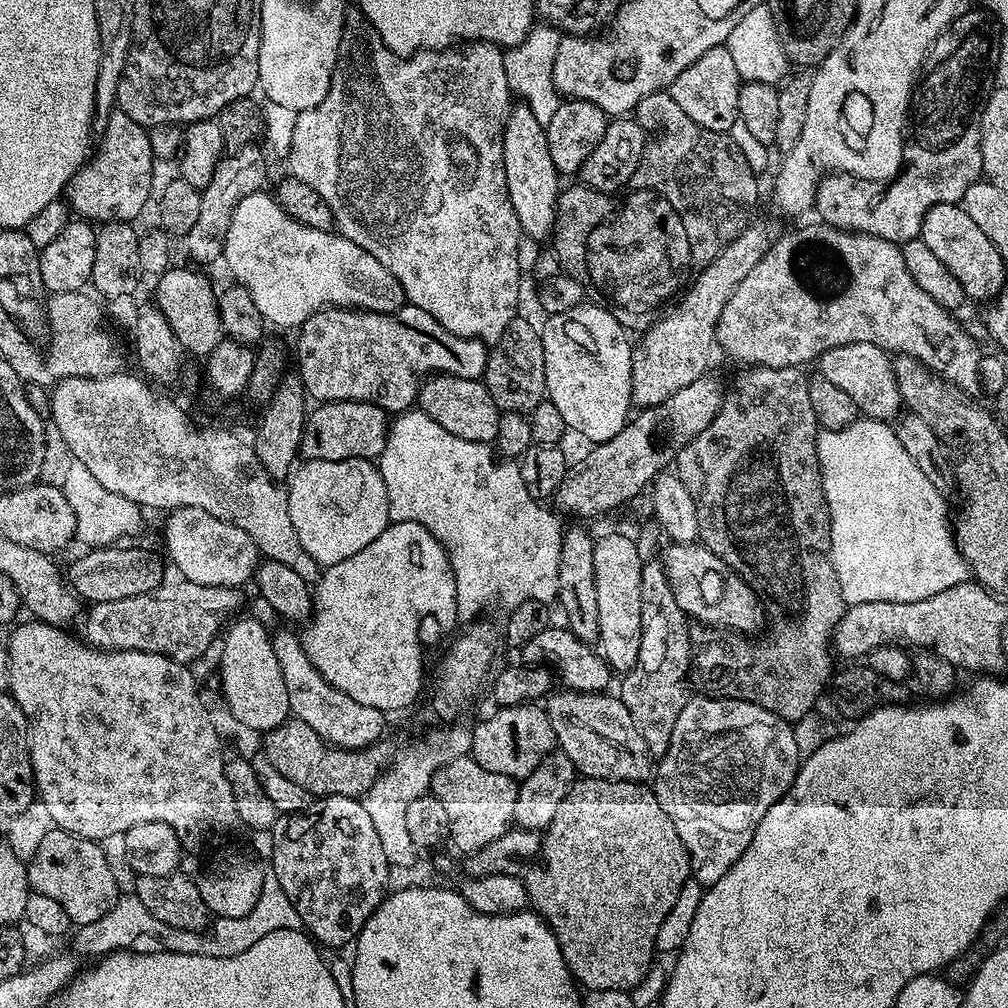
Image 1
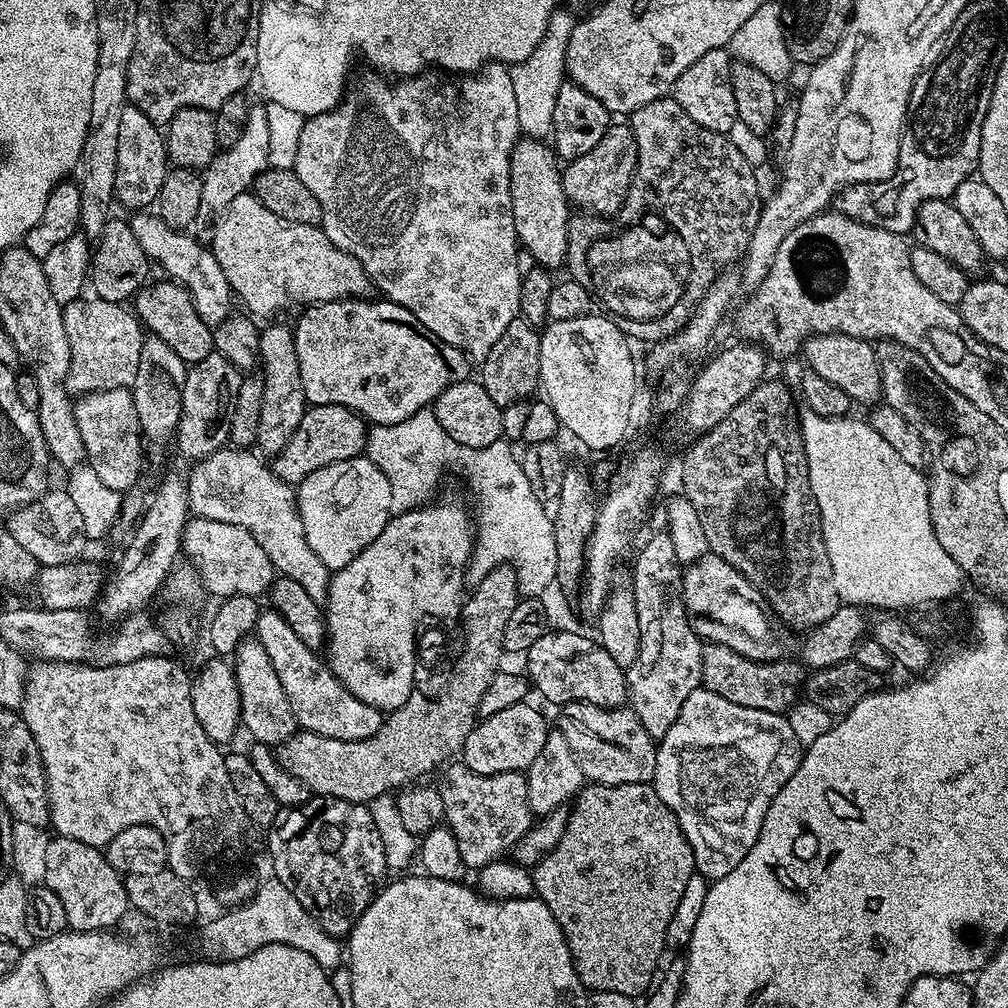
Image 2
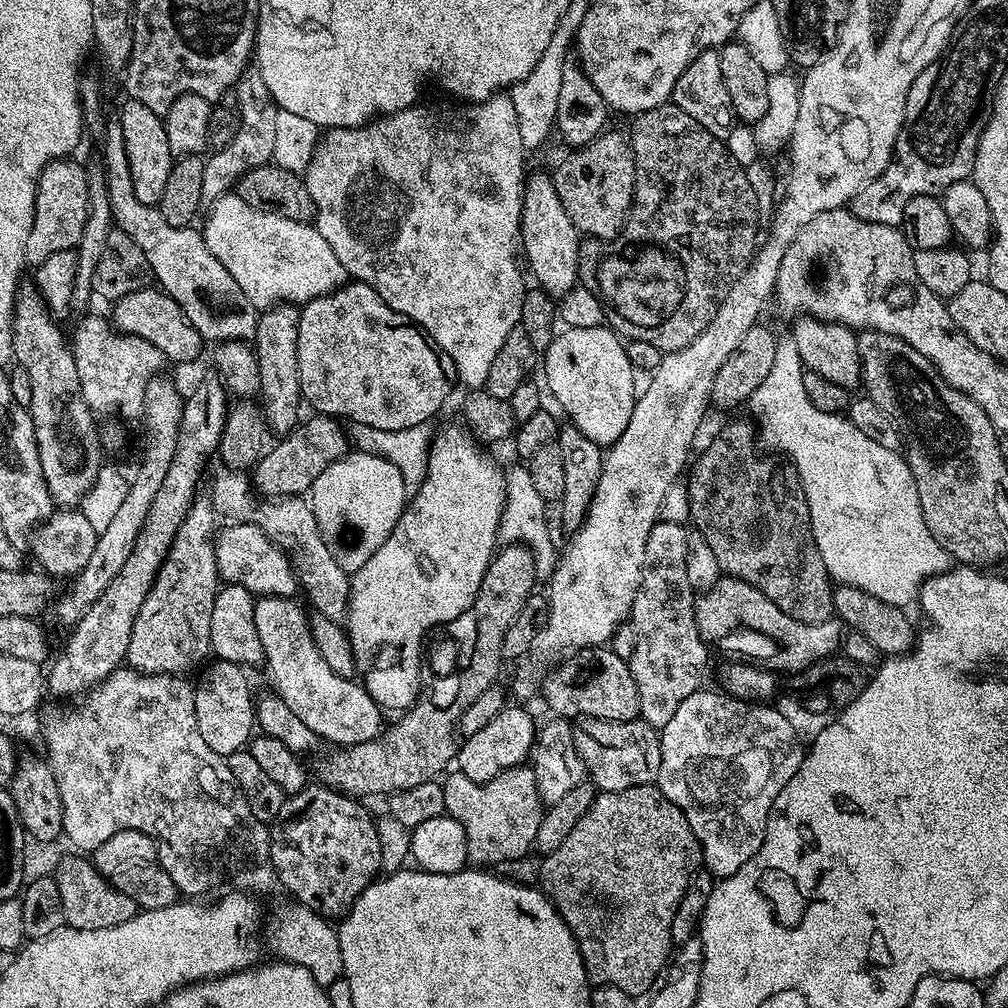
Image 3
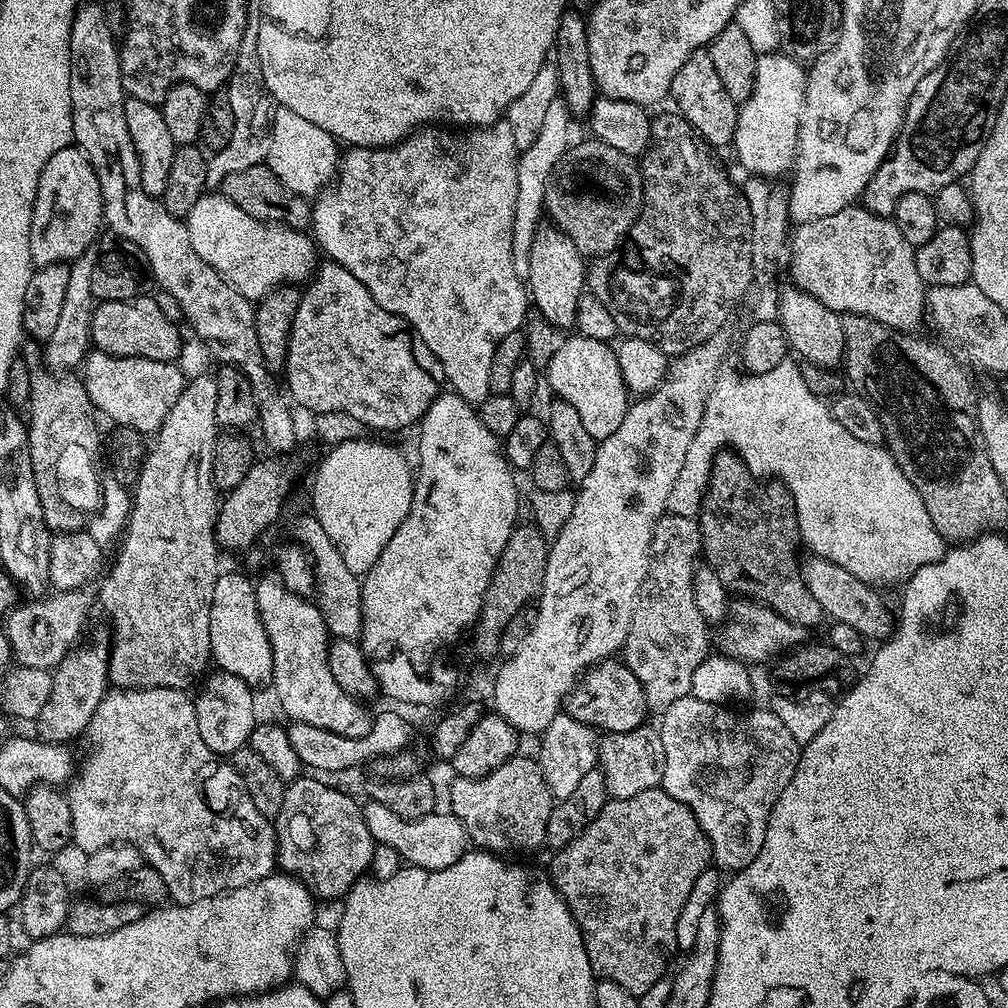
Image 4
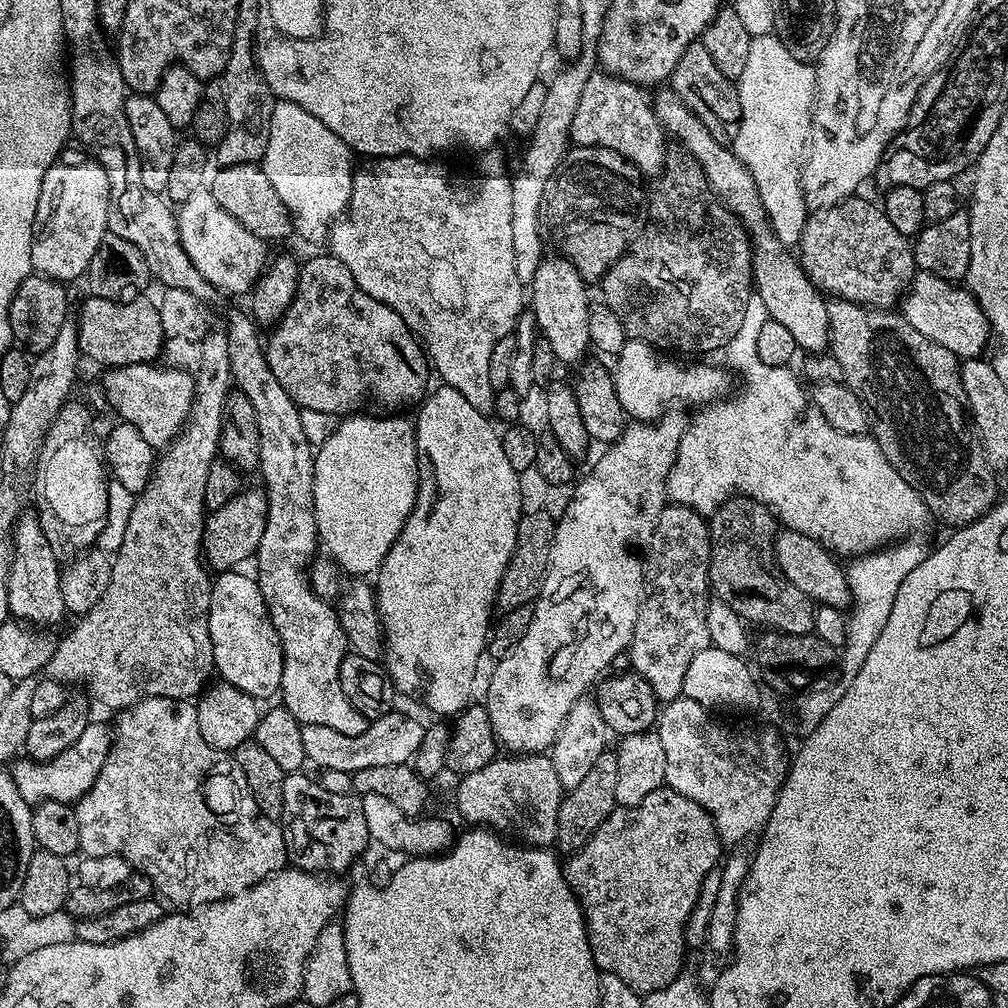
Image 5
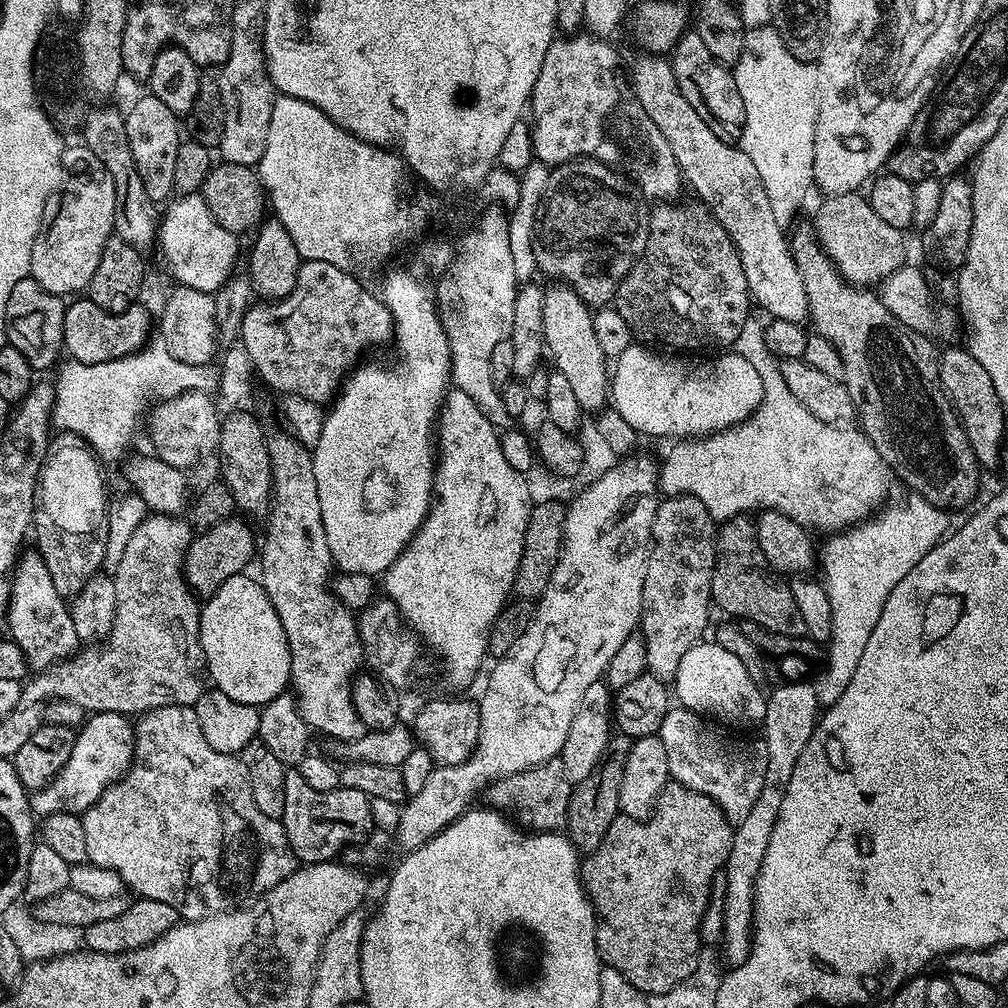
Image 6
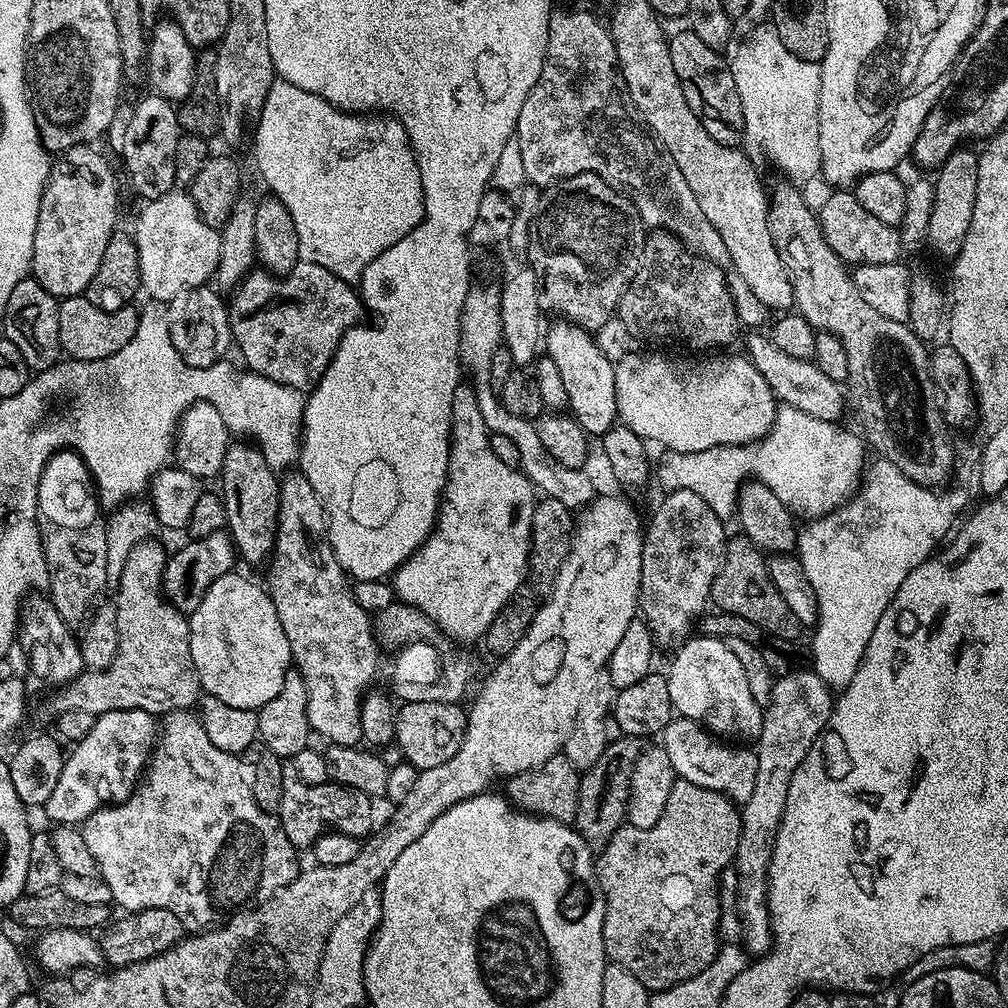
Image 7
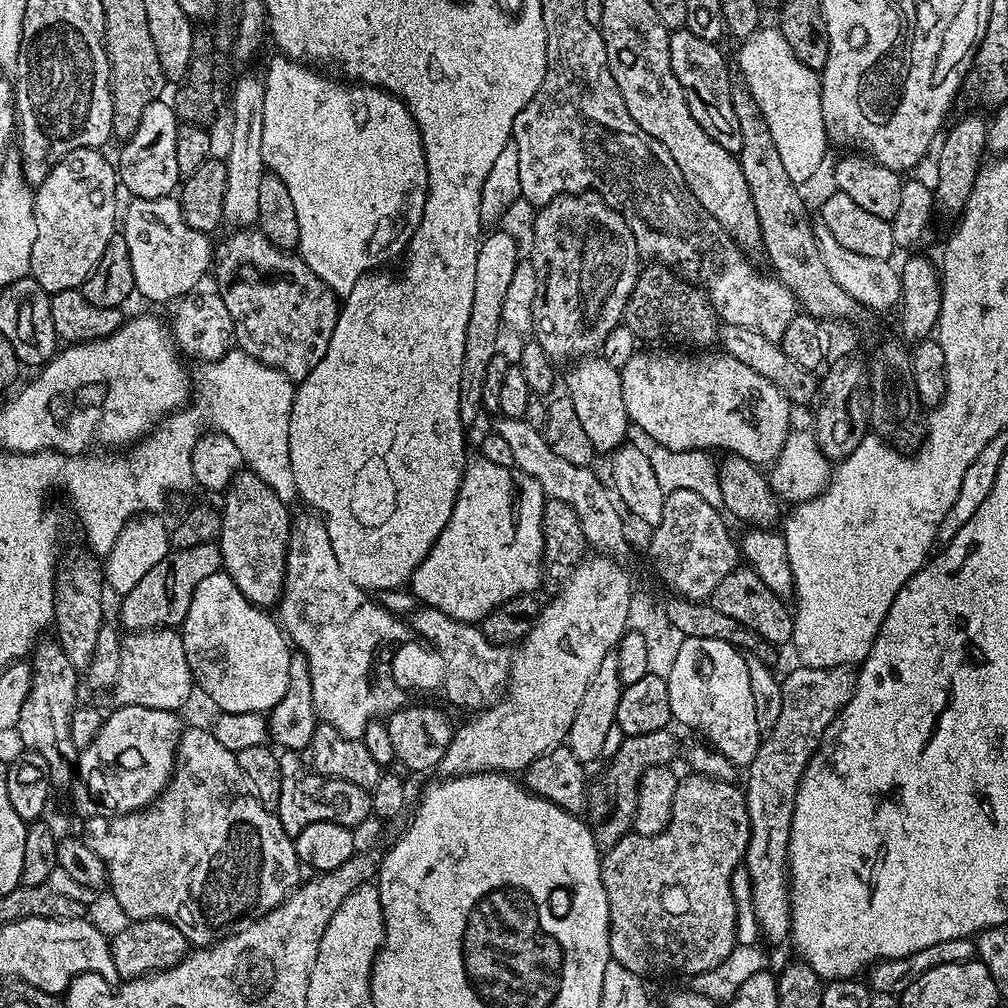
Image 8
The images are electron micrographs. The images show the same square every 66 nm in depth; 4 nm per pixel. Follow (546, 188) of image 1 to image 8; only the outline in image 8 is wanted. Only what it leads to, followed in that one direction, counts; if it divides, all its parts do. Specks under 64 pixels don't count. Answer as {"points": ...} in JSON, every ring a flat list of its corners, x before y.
{"points":[[581,358,571,365,572,377,567,391,574,402,574,410,582,418,582,426,590,437,593,449,615,450,629,439,630,421,626,414,626,402,620,393,620,369,612,368,602,358]]}

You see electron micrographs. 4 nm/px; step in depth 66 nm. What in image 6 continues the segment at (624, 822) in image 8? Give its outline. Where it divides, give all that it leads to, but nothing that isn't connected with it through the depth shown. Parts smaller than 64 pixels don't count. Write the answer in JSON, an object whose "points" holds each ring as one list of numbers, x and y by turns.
{"points":[[613,734,606,742,604,759,599,766,586,778,582,778,572,790,570,806,568,807,568,826,566,835,576,845,577,853,587,854,598,850,602,838,606,838,606,830,621,815,620,795,622,794,622,770,626,766,628,751,633,737,623,734]]}

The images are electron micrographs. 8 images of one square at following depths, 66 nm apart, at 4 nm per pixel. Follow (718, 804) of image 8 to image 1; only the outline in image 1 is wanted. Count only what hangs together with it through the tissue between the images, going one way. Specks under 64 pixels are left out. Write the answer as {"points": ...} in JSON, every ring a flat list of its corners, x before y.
{"points":[[593,776,578,778,570,786,566,798,562,798,550,826,543,829,542,843,538,862,529,867,523,877,524,888,528,892,528,904,534,909,537,916,547,922,552,933,558,938,560,949,564,955,568,969,572,971,573,977,581,989,588,992,598,990,618,990,619,992,631,993,648,976,652,968,652,956,657,955,656,935,658,926,662,926,662,918,670,914,670,906,678,898,678,890,690,879,690,865,688,862,688,851,678,838,678,830,674,830,674,822,670,822,670,814,662,810,662,802,658,802,655,791,647,783,634,780,599,780]]}

